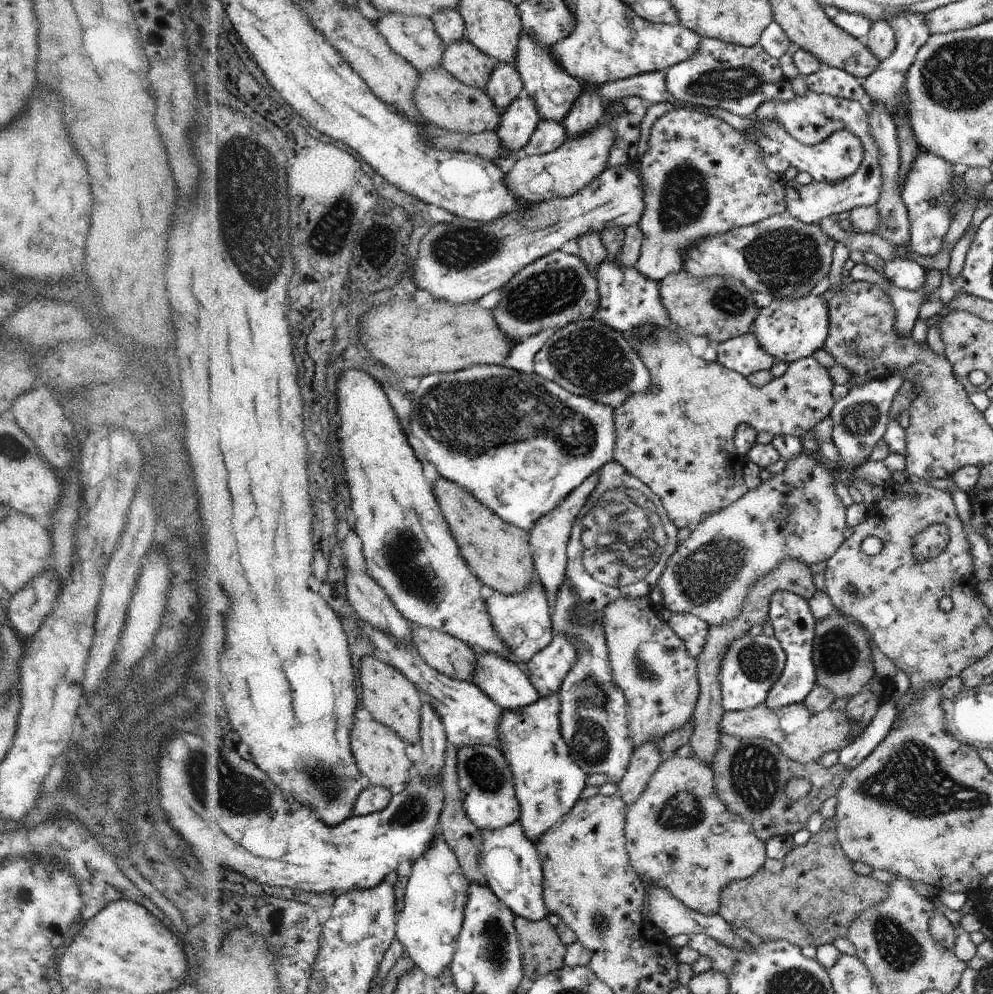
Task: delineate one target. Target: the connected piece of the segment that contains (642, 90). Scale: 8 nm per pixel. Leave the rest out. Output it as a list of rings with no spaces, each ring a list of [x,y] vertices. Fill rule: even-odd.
[[[653,71],[623,81],[607,83],[604,86],[599,85],[599,94],[604,101],[606,99],[619,100],[626,97],[637,97],[645,100],[647,109],[661,102],[675,104],[675,108],[697,109],[696,105],[678,100],[666,89],[664,71]]]

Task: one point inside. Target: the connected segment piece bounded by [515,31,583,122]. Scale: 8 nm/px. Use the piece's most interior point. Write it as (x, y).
(555, 91)

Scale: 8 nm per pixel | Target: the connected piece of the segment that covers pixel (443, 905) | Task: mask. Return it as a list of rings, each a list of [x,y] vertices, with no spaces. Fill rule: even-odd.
[[[442,832],[431,852],[416,861],[412,870],[405,894],[405,908],[398,919],[398,940],[416,966],[432,977],[441,978],[450,973],[456,959],[471,884]]]

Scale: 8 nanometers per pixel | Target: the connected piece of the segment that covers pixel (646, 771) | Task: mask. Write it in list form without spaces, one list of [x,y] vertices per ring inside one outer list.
[[[645,741],[635,748],[631,757],[630,769],[618,784],[618,794],[625,804],[634,803],[637,800],[662,762],[658,742]]]

